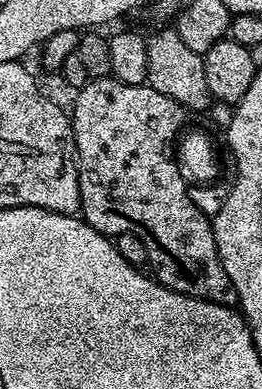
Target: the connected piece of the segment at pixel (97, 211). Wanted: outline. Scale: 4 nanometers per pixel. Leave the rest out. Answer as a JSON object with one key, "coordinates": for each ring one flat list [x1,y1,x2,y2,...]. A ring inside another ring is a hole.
{"coordinates":[[113,77,105,79,90,79,87,81,74,99,74,111,72,110,72,126,74,128,74,144,78,150,78,180,80,181,80,208,81,218,92,229,96,229,102,235,118,237,117,235,135,235,136,238,142,239,142,247,146,250,146,259,150,262,149,270,156,276,158,282,163,283,168,289,176,293,184,293,188,297,196,297,204,301,212,301,216,305,225,307,234,307,238,302,238,294,228,281,228,273,224,273,224,265,220,261,220,253,216,249,216,237,214,236,214,225,209,214,205,215,200,208,194,204,194,199,190,196,191,188,181,175,181,169,178,167,176,158,176,144,183,134,186,126,188,112,185,107,181,107,172,97,164,97,164,93,156,93,149,85,126,84]]}

